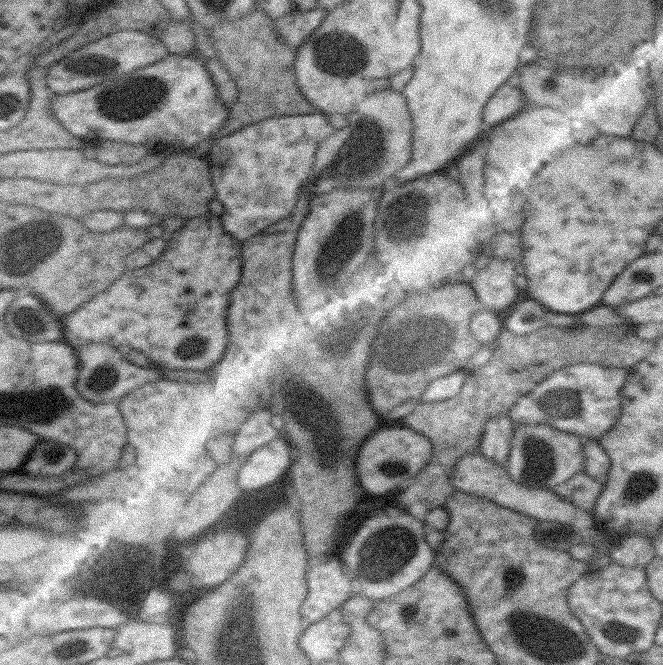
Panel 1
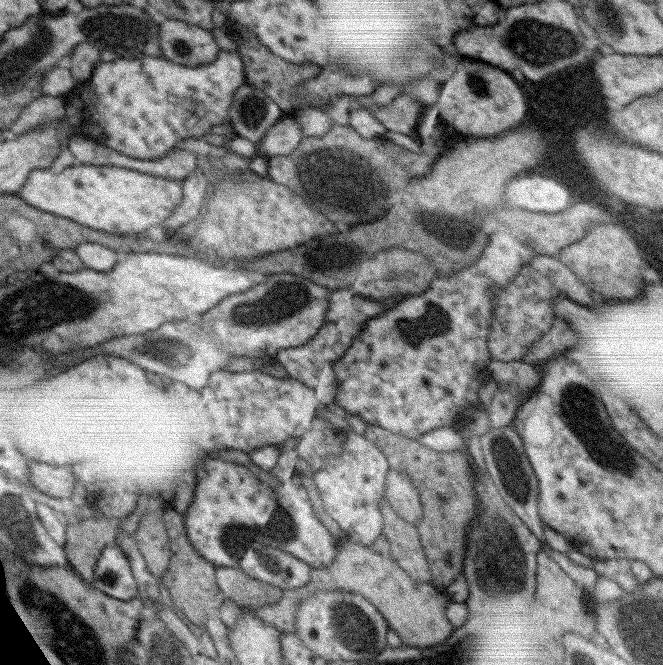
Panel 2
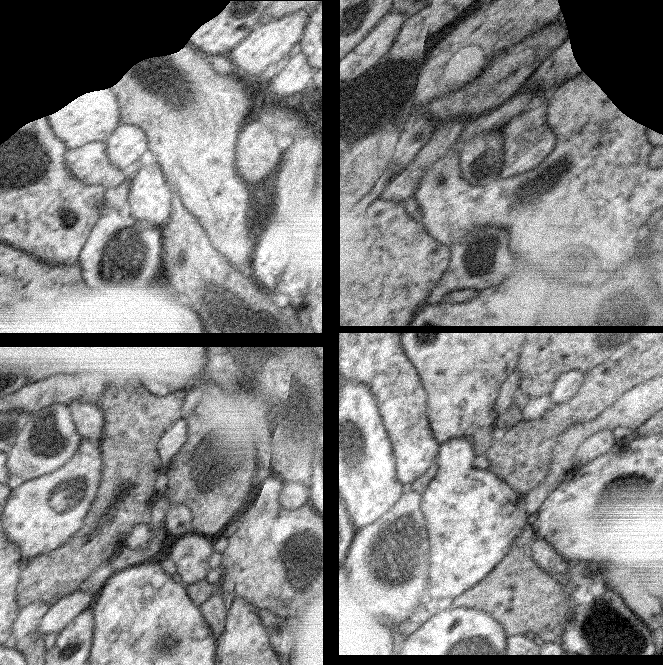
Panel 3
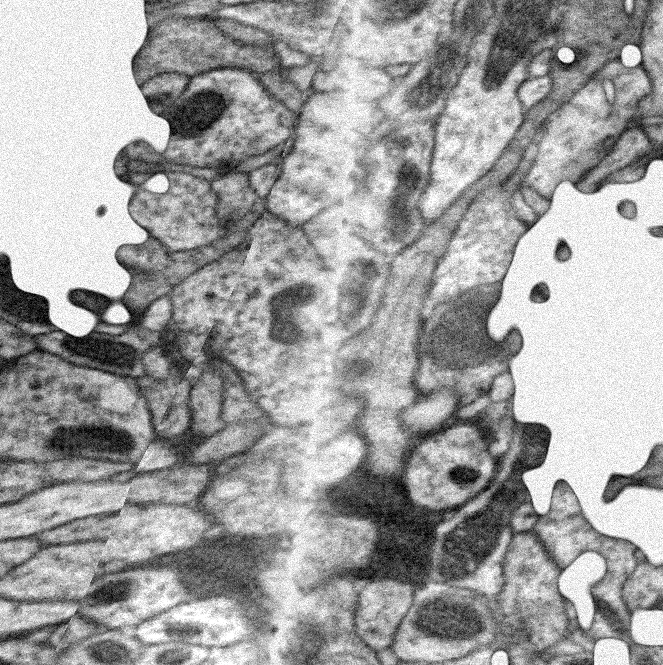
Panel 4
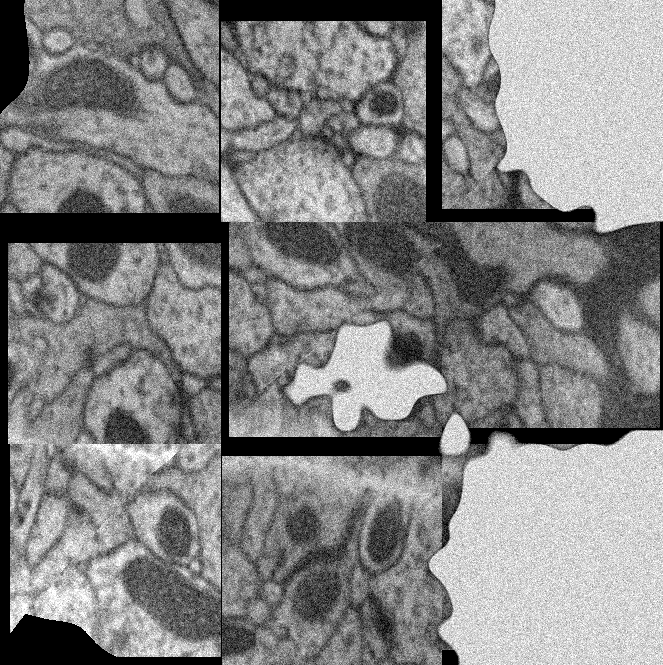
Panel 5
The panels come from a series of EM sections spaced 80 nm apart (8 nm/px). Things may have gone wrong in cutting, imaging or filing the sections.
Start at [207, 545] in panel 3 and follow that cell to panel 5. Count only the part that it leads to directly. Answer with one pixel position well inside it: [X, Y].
[380, 143]

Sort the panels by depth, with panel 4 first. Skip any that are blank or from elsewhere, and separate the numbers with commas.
4, 2, 5, 1, 3

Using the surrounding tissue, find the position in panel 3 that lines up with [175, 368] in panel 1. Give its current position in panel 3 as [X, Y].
[427, 311]

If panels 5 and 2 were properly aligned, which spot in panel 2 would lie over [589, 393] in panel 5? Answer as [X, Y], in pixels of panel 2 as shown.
[622, 244]

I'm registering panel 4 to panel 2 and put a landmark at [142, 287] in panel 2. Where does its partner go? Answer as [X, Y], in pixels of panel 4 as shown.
[488, 110]

